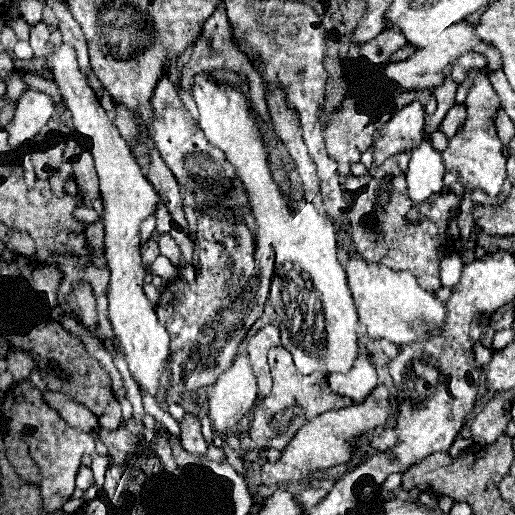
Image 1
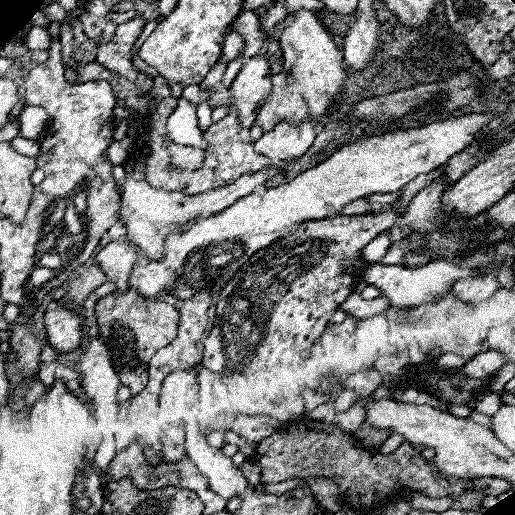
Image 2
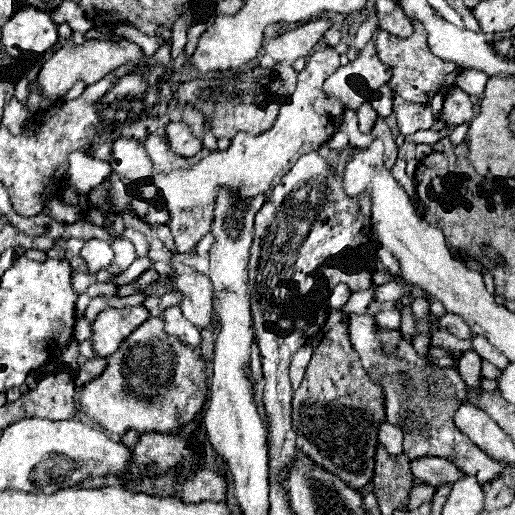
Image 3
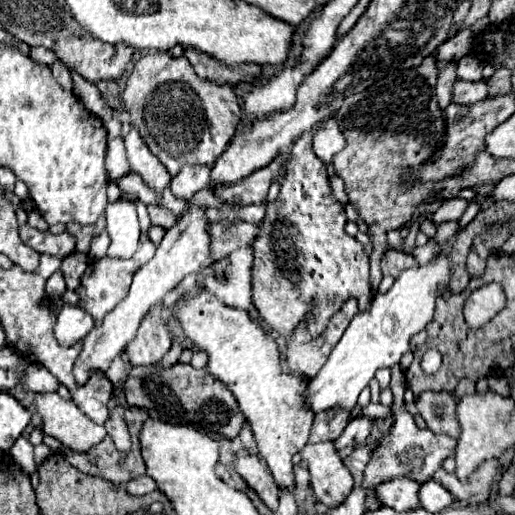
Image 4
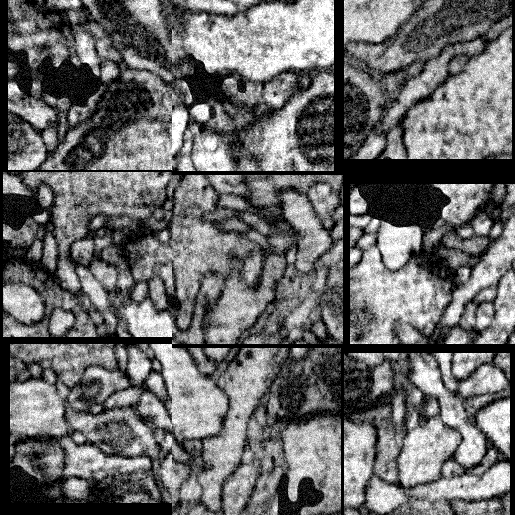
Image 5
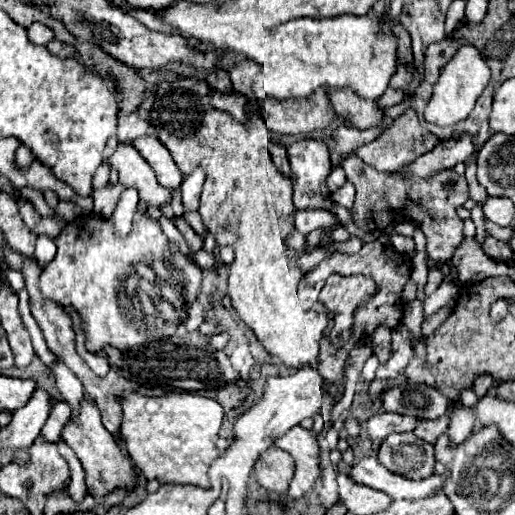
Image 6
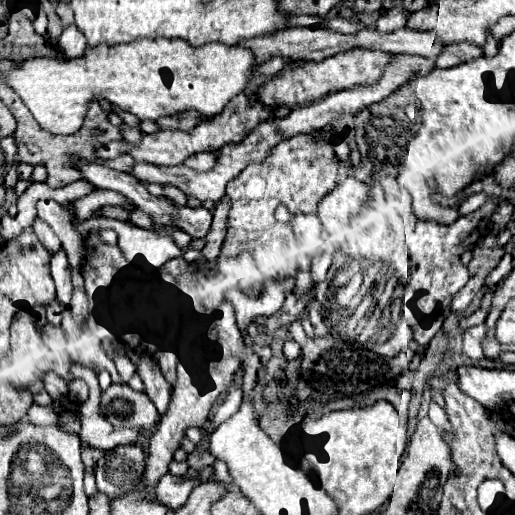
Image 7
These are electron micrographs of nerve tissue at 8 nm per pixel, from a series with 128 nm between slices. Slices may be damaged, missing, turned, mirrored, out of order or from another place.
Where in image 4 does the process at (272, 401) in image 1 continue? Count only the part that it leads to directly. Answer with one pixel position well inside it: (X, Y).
(183, 396)

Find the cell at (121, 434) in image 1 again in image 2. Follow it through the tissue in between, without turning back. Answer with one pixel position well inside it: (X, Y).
(132, 465)

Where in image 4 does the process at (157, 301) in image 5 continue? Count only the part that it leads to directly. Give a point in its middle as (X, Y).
(391, 130)

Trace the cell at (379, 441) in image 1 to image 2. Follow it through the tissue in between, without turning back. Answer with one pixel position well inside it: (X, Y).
(62, 325)

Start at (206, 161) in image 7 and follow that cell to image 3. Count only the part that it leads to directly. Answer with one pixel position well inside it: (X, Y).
(196, 289)

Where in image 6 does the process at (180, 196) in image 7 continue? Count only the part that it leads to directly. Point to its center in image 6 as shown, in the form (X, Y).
(344, 197)

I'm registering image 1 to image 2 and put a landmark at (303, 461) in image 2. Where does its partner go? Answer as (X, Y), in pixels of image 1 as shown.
(68, 369)

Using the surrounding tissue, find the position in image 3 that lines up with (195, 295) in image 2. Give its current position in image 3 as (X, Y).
(258, 172)

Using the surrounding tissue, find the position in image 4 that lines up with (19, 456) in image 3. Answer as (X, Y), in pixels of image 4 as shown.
(78, 0)

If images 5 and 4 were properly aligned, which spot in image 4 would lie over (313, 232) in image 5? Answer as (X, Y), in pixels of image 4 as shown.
(198, 224)

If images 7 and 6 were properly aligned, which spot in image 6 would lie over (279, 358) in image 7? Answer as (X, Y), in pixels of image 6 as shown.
(236, 348)

